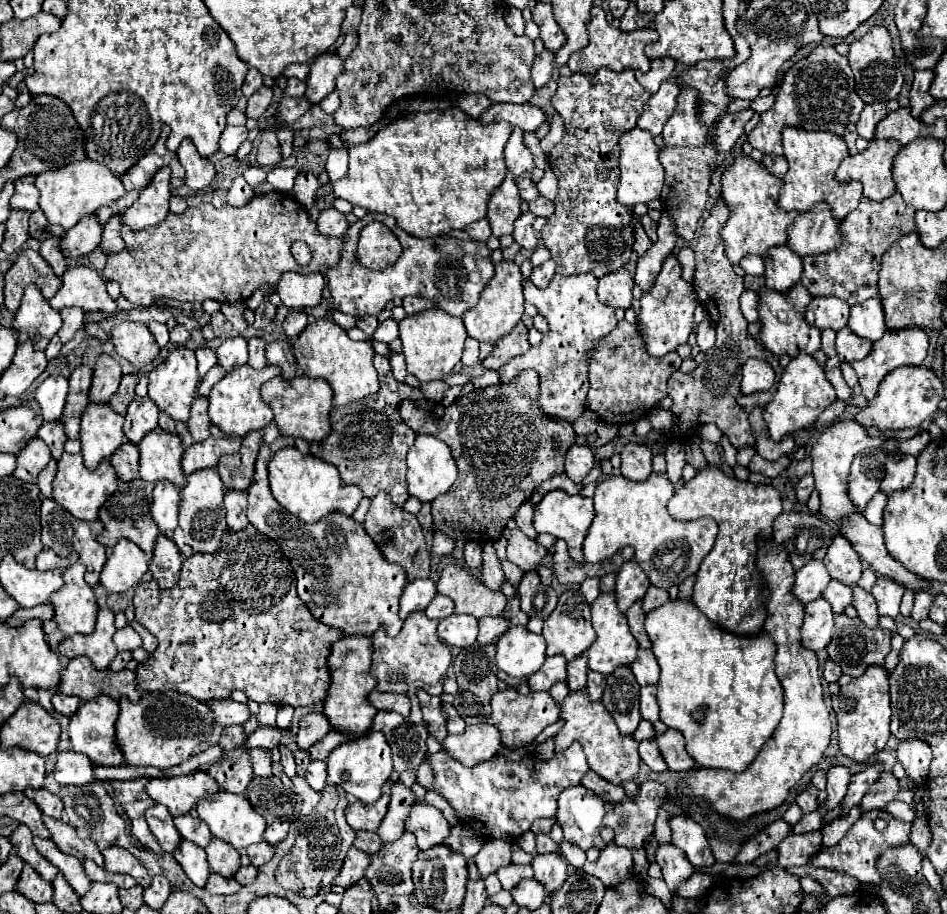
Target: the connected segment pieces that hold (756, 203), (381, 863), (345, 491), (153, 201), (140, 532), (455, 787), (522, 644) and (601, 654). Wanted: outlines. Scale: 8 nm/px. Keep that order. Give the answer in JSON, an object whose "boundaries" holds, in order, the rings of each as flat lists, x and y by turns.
{"boundaries":[[[747,155,737,157,721,175,721,195,731,209,731,215,725,227,721,229,721,237,725,241,727,255,733,261,733,265,747,255,759,255,765,259,771,247,787,245,787,229,799,213,797,211,787,213,779,207,781,189,783,189,783,181,769,175,761,167,761,163,753,161]],[[409,831,387,845,383,845,375,855,371,855,371,865,365,871,375,893,389,895,411,895,411,867,417,859,419,847,415,843,415,835]],[[283,447,273,457,273,465,269,463,269,481,275,479,275,491,273,497,297,519,305,523,315,523,327,513,339,509,345,515,353,515,357,509,363,493,355,485,345,485,339,479,339,471,335,465,329,465,327,461,311,455,301,453,297,447]],[[161,167,151,183,139,193,139,199,123,213,123,223,131,229,143,229,151,225,159,225,169,213,169,167]],[[133,479,131,483,119,481,117,491,99,509,99,521,105,525,105,531,103,535,99,535,99,541,107,547,113,547,121,537,125,537,137,543,145,553,151,553,155,545,155,537,159,533,159,529,155,527,155,521,151,519,151,511,149,511,151,495,153,495,153,483,147,483,143,479]],[[573,743,565,751,555,751,555,755,547,761,531,755,525,755,519,761,493,757,475,767,463,767,463,763,451,759,445,751,439,751,429,755,429,763,435,771,433,789,449,801,459,821,479,831,485,839,501,841,521,837,525,831,529,831,533,821,541,817,555,817,559,793,571,785,577,785,589,771,579,743]],[[511,627,497,639,497,667,509,677,525,679,545,661,543,637,525,627]],[[613,591,611,593,601,593,595,599,595,603,591,603,591,617,593,617,593,627,597,631,597,639,587,649,589,669,599,671,603,675,609,675,609,673,613,673,615,667,629,665,631,661,635,661,639,643,635,643,635,637,629,631,627,617,617,609,617,601,615,601,615,593]]]}

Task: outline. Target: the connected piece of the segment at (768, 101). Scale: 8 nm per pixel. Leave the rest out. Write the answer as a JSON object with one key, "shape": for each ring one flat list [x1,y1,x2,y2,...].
{"shape":[[768,95,766,97,756,97,753,101,751,101,750,107,756,113,762,114,768,111,774,104,775,98,773,95]]}

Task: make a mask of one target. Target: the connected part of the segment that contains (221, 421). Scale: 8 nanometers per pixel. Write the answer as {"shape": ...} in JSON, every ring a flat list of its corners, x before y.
{"shape":[[243,365,239,367,239,371,231,371,231,375,225,375,217,385,213,385,209,393,211,423,217,425,225,435,237,435,237,437,245,437,249,431,261,431,263,427,267,427,273,415,271,407,263,403,261,385,275,375,279,375,279,367,273,365,267,365,263,369,253,369,251,365]]}

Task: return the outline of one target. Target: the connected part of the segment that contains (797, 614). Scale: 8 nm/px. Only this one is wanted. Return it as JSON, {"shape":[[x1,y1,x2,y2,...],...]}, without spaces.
{"shape":[[773,537,761,539,759,545,759,571,769,583,769,605,767,619,763,629,777,643,775,671,785,689,785,711,775,733,765,741,753,763,743,773,733,773,725,769,699,769,691,777,681,781,681,793,691,797,705,797,715,811,725,817,743,821,755,813,769,811,779,807,789,789,793,789,799,779,819,763,823,757,829,737,831,737,831,721,829,711,823,697,823,685,819,679,819,661,817,653,803,649,799,643,801,625,803,625,803,603,791,597,791,587,795,585,795,567,791,565,783,547,779,547]]}

